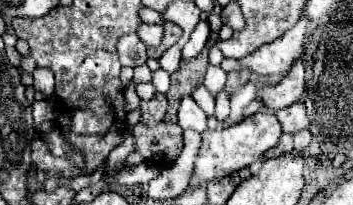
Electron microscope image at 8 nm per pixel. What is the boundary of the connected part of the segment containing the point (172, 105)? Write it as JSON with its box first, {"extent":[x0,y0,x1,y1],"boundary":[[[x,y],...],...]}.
{"extent":[164,46,208,122],"boundary":[[[208,46],[192,60],[182,60],[180,70],[172,74],[172,86],[166,94],[168,98],[168,112],[164,122],[176,122],[176,112],[180,106],[180,100],[184,96],[192,96],[194,88],[204,82],[204,74],[208,68]]]}

